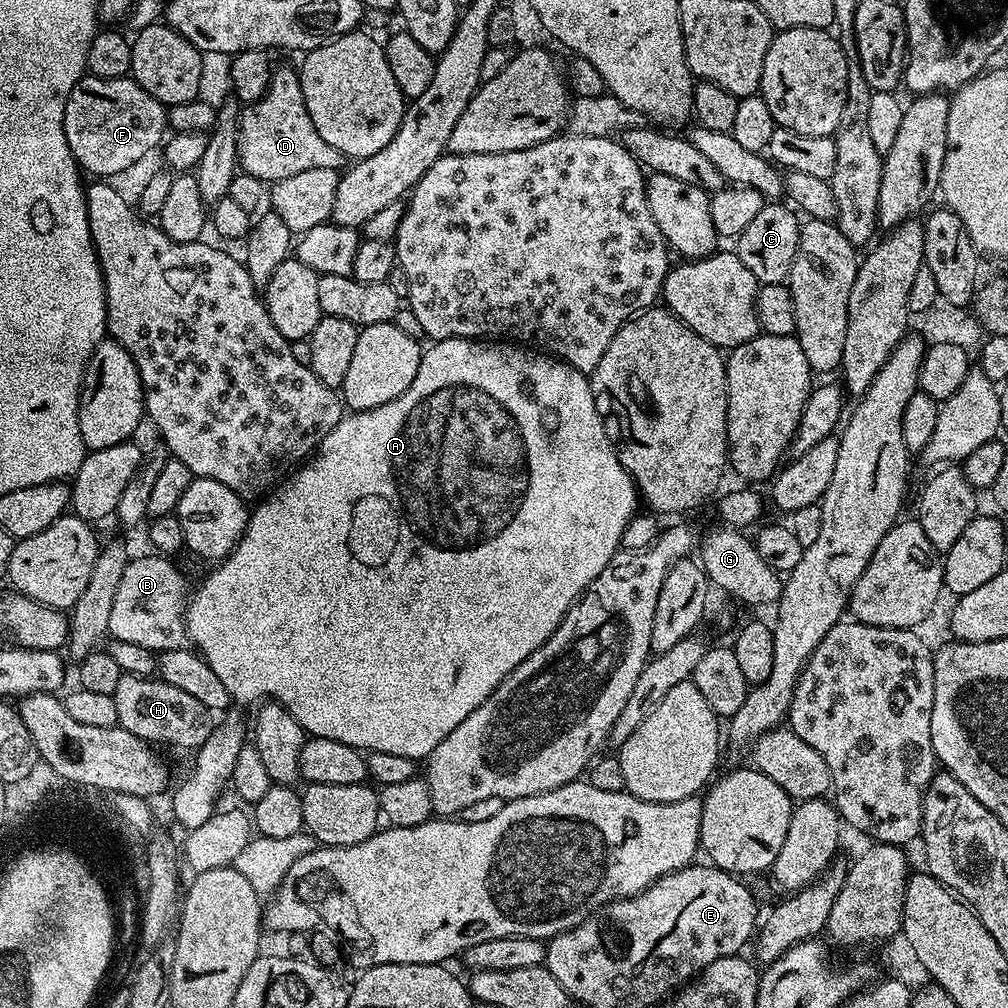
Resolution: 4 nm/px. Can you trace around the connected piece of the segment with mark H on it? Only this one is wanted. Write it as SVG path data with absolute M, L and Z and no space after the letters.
M132 672L121 674L118 678L118 690L112 695L117 706L132 704L132 709L121 710L116 719L119 727L130 730L140 740L173 744L176 748L200 749L209 738L214 725L213 709L202 706L198 698L170 686L166 681L151 676L136 676Z

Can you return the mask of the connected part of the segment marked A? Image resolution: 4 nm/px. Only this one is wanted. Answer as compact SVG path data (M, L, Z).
M459 336L453 340L437 340L431 345L433 348L425 347L420 357L418 374L414 374L414 382L398 398L386 402L382 406L374 406L370 410L361 412L349 411L340 417L338 426L322 438L320 447L316 449L314 458L301 463L277 487L269 491L251 509L248 518L248 529L242 534L238 546L227 556L226 559L219 561L209 571L208 575L199 581L196 593L191 593L187 601L186 626L187 639L194 645L195 651L203 656L204 661L222 678L222 686L226 686L228 695L233 692L252 699L253 702L261 698L280 704L287 710L295 720L299 720L305 733L309 737L321 736L322 738L336 739L338 742L345 743L346 746L363 750L365 753L385 752L386 754L404 755L414 761L420 762L433 755L436 748L458 726L458 722L465 720L494 690L506 679L506 677L522 663L527 656L534 654L558 630L562 618L570 611L572 605L587 592L588 587L606 570L610 558L614 558L616 552L621 551L620 539L626 530L626 526L632 521L633 516L637 515L636 500L638 504L638 493L636 484L632 476L622 466L620 453L614 447L614 440L608 437L608 432L604 429L604 420L600 417L600 412L596 409L598 404L597 397L592 395L592 385L589 377L576 368L572 368L565 360L561 360L551 354L545 354L540 350L529 350L524 346L517 346L512 342L489 342L484 338L465 338Z

